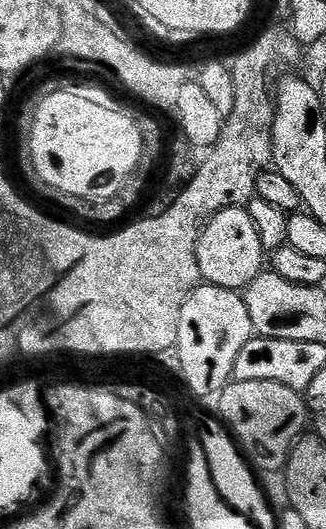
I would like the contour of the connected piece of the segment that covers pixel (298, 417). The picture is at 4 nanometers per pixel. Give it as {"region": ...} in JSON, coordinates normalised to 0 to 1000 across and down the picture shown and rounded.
{"region":[[[715,718],[675,739],[669,758],[672,792],[715,830],[755,853],[764,875],[788,890],[868,890],[896,845],[936,819],[933,803],[948,803],[951,777],[942,758],[911,739],[865,726],[840,726],[828,718]]]}

